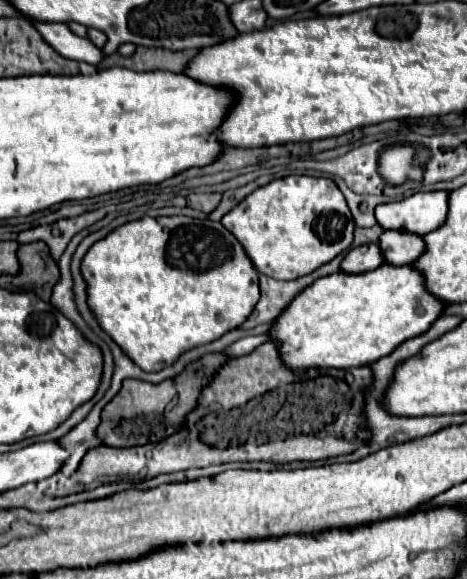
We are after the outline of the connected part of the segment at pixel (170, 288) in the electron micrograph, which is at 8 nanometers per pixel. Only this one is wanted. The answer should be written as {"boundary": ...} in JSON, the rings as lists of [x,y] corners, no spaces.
{"boundary":[[[168,216],[168,218],[142,218],[136,222],[128,222],[120,228],[116,228],[114,232],[110,232],[106,238],[98,240],[96,244],[90,246],[90,250],[86,252],[82,266],[80,266],[82,278],[86,282],[86,292],[88,292],[88,306],[94,314],[94,318],[98,320],[100,328],[118,344],[122,346],[122,352],[134,360],[136,366],[140,366],[146,372],[156,372],[162,370],[164,366],[172,364],[182,352],[208,344],[212,340],[218,340],[222,334],[226,334],[228,330],[234,330],[236,326],[240,326],[250,312],[254,310],[256,302],[258,302],[258,272],[254,270],[250,258],[246,256],[242,244],[220,224],[220,222],[212,222],[212,220],[194,220],[188,216]]]}

